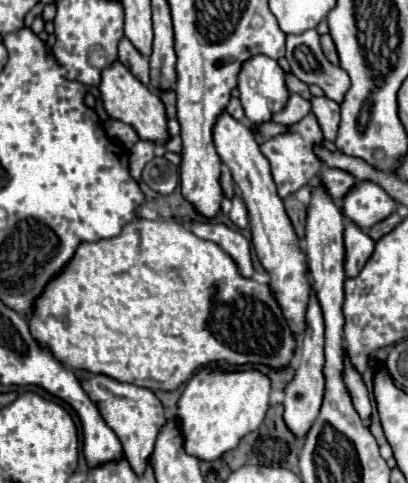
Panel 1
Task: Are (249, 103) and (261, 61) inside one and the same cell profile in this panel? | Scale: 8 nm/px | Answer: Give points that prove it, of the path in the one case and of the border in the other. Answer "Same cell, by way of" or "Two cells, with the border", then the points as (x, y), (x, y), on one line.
Same cell, by way of (246, 91), (245, 80), (253, 74)

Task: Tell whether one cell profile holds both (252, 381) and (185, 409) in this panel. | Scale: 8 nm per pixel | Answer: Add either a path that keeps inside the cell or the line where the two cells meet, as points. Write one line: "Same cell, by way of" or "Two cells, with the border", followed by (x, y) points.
Same cell, by way of (218, 399)

